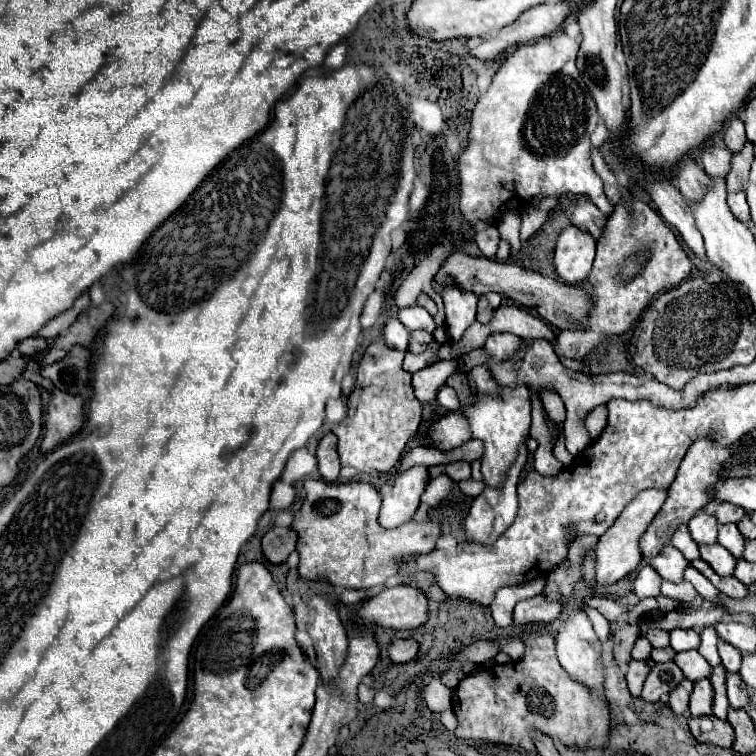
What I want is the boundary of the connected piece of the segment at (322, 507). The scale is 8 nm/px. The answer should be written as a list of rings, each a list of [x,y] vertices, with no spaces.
[[[307,479],[303,483],[305,499],[299,511],[293,515],[293,531],[297,531],[297,553],[299,553],[299,575],[305,581],[327,581],[335,587],[359,589],[359,591],[377,591],[385,585],[387,579],[397,575],[401,563],[397,563],[397,555],[423,555],[435,549],[435,541],[441,535],[441,525],[433,521],[407,521],[395,529],[383,529],[377,523],[381,495],[371,483],[343,483],[329,485],[321,479]]]

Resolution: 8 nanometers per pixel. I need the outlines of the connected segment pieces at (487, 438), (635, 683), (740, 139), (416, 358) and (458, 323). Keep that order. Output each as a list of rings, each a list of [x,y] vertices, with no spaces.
[[[501,387],[501,397],[487,397],[477,395],[479,401],[473,407],[461,409],[463,415],[469,421],[471,433],[475,439],[481,439],[485,443],[485,453],[481,459],[481,473],[487,487],[501,487],[505,483],[505,475],[511,469],[521,441],[529,435],[529,423],[531,423],[531,401],[527,387],[517,387],[513,391]]]
[[[647,659],[647,661],[631,661],[629,663],[629,669],[627,669],[627,685],[629,685],[629,691],[631,691],[633,697],[639,697],[641,695],[645,677],[653,669],[653,665],[655,663],[651,659]]]
[[[731,117],[729,121],[725,121],[723,125],[723,141],[727,145],[727,149],[731,153],[737,153],[741,151],[741,147],[745,145],[745,127],[743,123],[737,119],[737,117]]]
[[[431,343],[429,345],[429,351],[425,351],[425,353],[421,353],[421,355],[413,355],[413,353],[407,353],[405,355],[405,359],[403,359],[403,369],[405,371],[409,371],[409,373],[417,373],[419,369],[423,369],[423,367],[427,367],[431,361],[433,361],[433,357],[435,357],[435,351],[439,349],[439,343]]]
[[[445,287],[441,297],[445,303],[445,325],[449,341],[459,341],[463,331],[475,321],[479,297],[471,291],[461,291],[457,287]]]

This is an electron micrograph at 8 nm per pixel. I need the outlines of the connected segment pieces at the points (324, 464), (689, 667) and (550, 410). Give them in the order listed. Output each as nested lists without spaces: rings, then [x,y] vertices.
[[[327,433],[319,445],[317,445],[317,461],[319,461],[319,473],[325,481],[333,483],[339,477],[339,455],[337,455],[337,437],[333,433]]]
[[[683,651],[683,653],[677,653],[675,663],[679,665],[679,669],[683,671],[683,675],[689,681],[699,681],[699,679],[711,675],[711,665],[707,663],[707,659],[699,651]]]
[[[545,391],[543,393],[543,407],[547,411],[547,417],[553,423],[563,425],[563,421],[565,421],[565,405],[563,405],[561,397],[555,391]]]

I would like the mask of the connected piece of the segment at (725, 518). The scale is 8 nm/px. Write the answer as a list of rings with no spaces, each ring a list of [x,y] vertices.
[[[721,503],[721,505],[717,505],[715,517],[719,523],[739,523],[745,517],[745,509],[731,505],[731,503]]]

